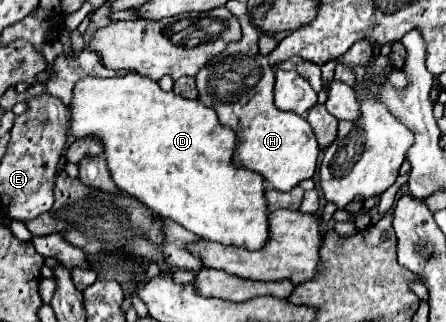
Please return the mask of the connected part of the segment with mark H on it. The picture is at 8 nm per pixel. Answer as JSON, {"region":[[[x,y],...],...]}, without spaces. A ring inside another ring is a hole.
{"region":[[[249,16],[239,18],[243,24],[243,38],[229,44],[221,56],[215,56],[205,68],[195,76],[199,100],[205,106],[211,106],[219,122],[233,128],[239,136],[239,148],[233,156],[235,166],[249,168],[261,174],[273,188],[289,192],[299,182],[313,178],[319,158],[319,144],[309,126],[309,122],[295,112],[281,112],[273,104],[273,84],[275,70],[269,66],[267,56],[257,48],[259,32],[251,26]],[[225,86],[251,86],[235,102],[225,102]]]}

